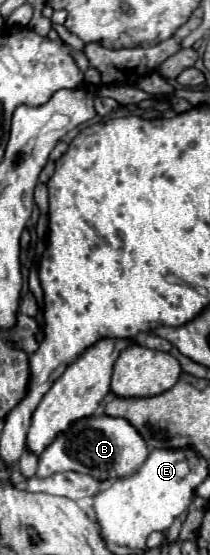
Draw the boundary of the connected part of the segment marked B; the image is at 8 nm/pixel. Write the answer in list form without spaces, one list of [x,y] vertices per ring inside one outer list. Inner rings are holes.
[[[91,416],[81,422],[75,422],[69,430],[61,432],[39,456],[39,468],[37,468],[37,478],[45,478],[57,472],[79,472],[79,474],[89,474],[97,480],[109,480],[115,476],[129,476],[147,460],[147,450],[145,440],[141,434],[123,418],[115,416]]]

